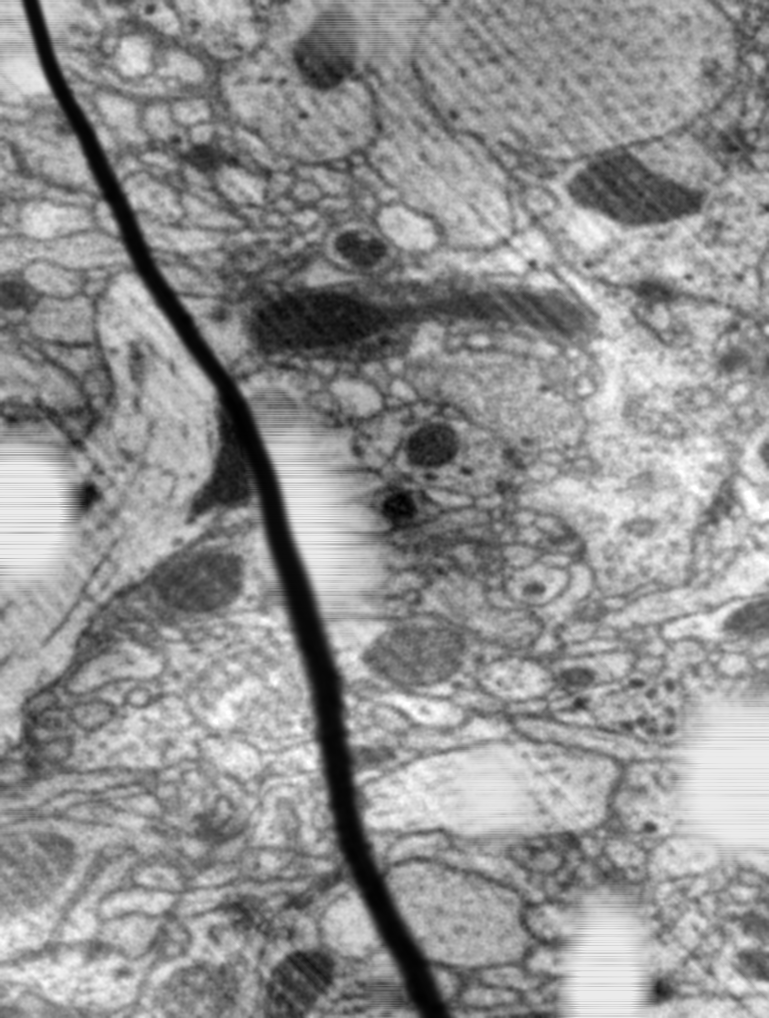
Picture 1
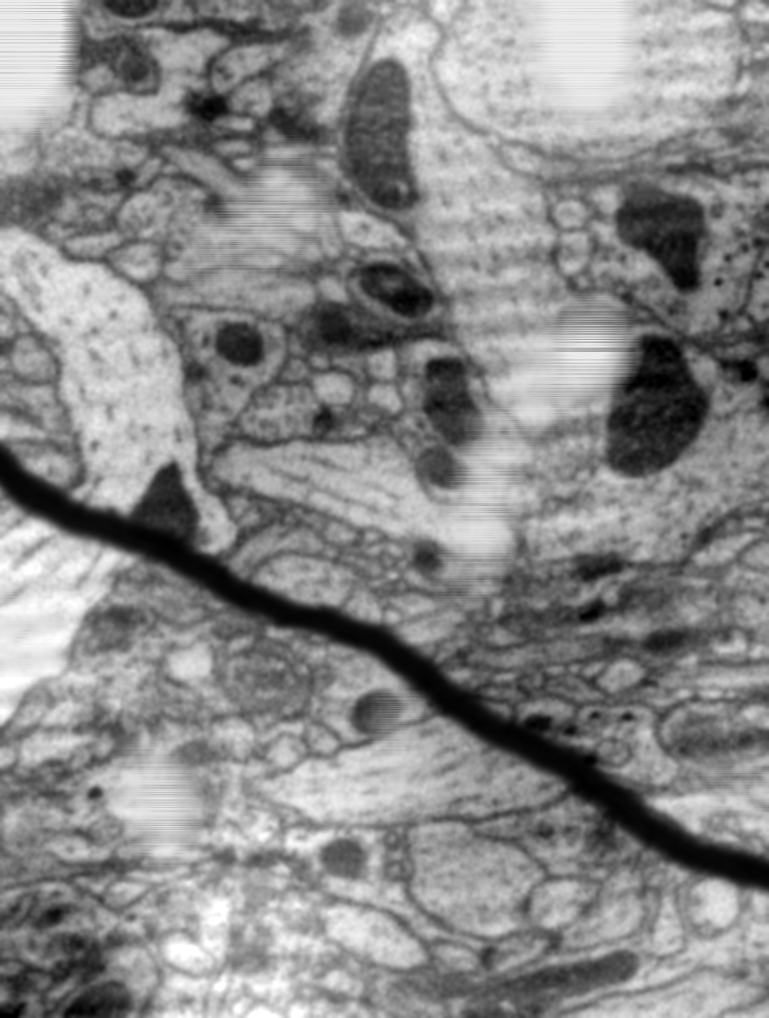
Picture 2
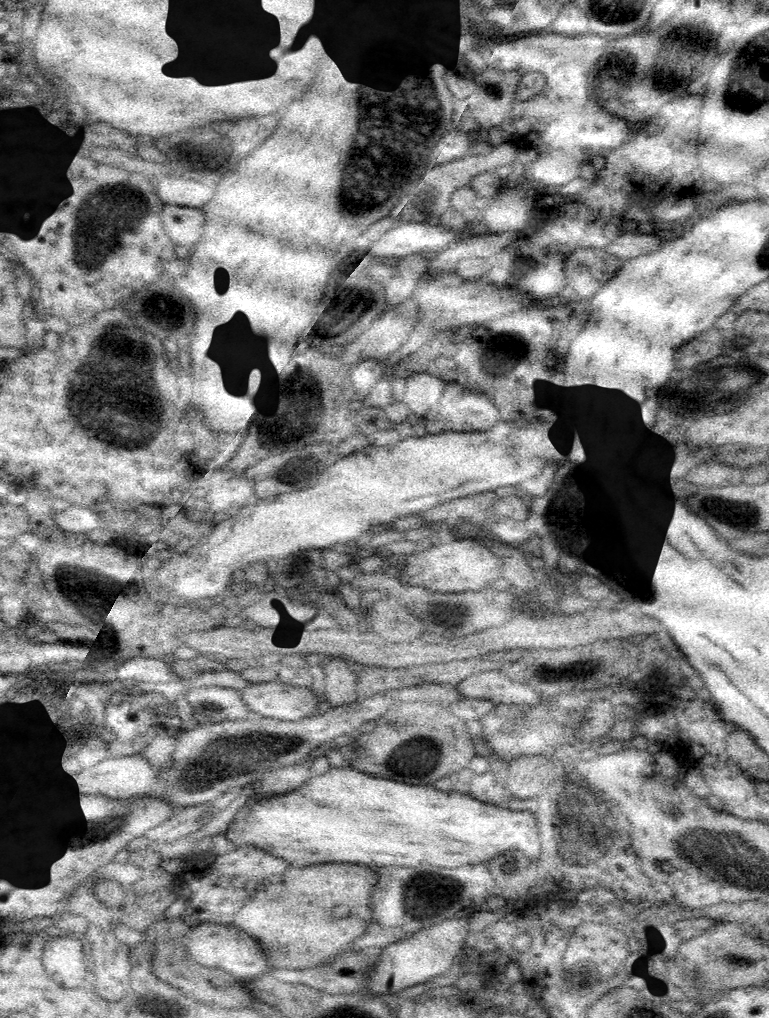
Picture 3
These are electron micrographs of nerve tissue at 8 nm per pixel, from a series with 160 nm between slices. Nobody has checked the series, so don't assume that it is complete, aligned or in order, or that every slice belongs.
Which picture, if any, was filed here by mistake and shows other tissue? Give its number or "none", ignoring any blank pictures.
none

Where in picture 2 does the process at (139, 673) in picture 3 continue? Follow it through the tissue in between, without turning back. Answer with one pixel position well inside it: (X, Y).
(625, 676)

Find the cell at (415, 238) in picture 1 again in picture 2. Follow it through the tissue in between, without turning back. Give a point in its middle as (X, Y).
(359, 229)

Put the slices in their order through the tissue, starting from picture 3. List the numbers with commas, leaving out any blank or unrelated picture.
3, 2, 1

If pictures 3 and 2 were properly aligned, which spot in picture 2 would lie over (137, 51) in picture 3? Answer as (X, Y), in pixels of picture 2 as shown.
(640, 73)

